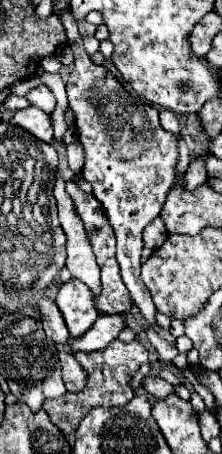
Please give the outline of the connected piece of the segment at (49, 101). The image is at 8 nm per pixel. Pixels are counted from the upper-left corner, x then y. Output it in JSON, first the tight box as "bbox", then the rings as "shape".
{"bbox":[27,85,55,113],"shape":[[[39,85],[39,87],[33,87],[27,95],[27,101],[39,109],[43,109],[45,113],[51,113],[55,109],[55,97],[53,93],[49,91],[49,87],[45,85]]]}

